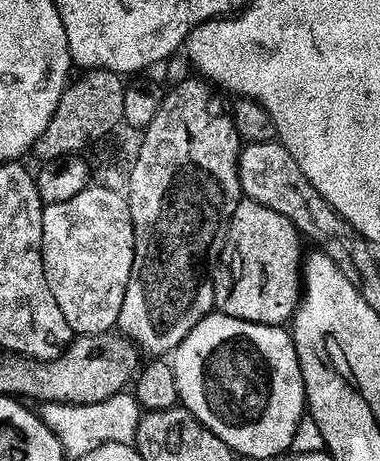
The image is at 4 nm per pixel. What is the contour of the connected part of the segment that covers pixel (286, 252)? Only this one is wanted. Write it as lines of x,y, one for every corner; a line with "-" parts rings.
240,201
227,229
227,241
219,264
215,266
215,304
222,307
222,316
241,319
258,325
283,327
294,318
301,300
301,257
299,261
299,240
301,234
294,223
285,216
263,207
257,202

